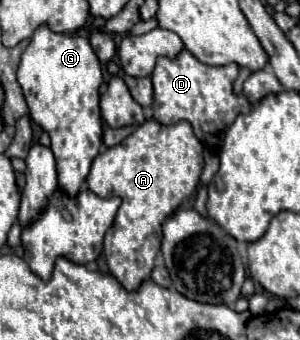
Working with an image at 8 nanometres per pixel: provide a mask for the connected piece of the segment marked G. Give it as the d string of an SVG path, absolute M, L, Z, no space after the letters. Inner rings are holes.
M41 25L21 55L17 81L23 89L31 119L47 133L51 131L51 151L57 161L59 185L75 197L89 175L91 161L99 155L103 133L99 111L103 71L89 39L81 35L55 33L47 25Z

